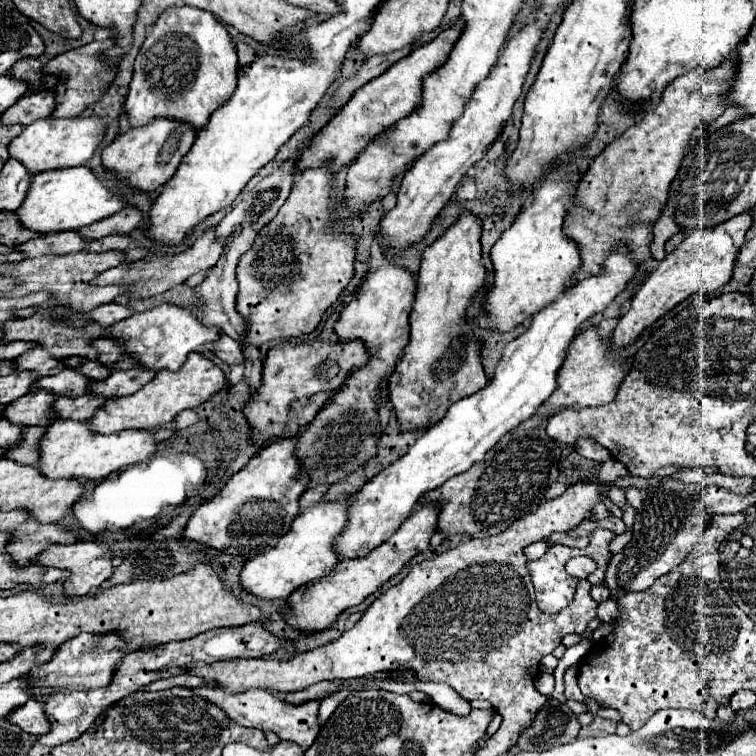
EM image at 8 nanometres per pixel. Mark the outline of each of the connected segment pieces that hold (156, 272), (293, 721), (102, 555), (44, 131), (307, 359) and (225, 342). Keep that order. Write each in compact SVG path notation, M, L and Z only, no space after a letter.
M215 227L207 229L191 249L179 253L179 255L165 255L165 257L147 257L141 261L135 261L131 265L119 265L113 269L107 269L105 273L97 275L91 285L127 285L129 289L123 293L129 299L143 299L143 297L153 297L159 293L165 293L167 289L173 289L175 285L185 283L191 275L199 273L199 271L207 271L211 269L219 255L221 255L221 245L219 241L215 241Z
M197 687L195 689L201 697L207 697L207 701L219 705L233 721L237 721L243 727L255 727L261 731L273 731L283 741L297 743L303 751L311 747L315 737L319 735L319 701L307 701L301 705L289 705L277 697L273 697L265 689L249 689L245 693L227 693L219 687Z
M83 541L83 543L71 543L71 545L51 545L49 549L45 549L39 557L33 559L35 565L43 565L43 567L57 567L57 569L67 569L71 575L63 581L63 595L65 597L79 597L79 595L87 595L89 589L99 587L105 579L109 579L111 571L113 571L113 559L111 553L107 549L107 545L103 543L95 543L95 541Z
M73 117L73 119L39 119L27 127L9 143L11 159L17 159L29 173L43 173L55 169L77 167L89 161L103 139L103 119L101 117Z
M283 341L269 349L263 363L261 387L253 393L243 409L251 429L251 441L263 447L275 439L295 437L331 399L331 395L343 387L351 371L363 367L367 359L369 353L361 341L349 341L341 345L329 345L325 341L291 345Z
M221 333L221 337L213 343L213 353L221 361L225 361L229 365L235 365L235 363L241 363L243 361L243 353L239 349L239 343L235 339L227 337L225 333Z

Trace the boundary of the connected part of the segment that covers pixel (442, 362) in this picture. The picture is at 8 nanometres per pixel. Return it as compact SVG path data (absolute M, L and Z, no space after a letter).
M463 213L455 225L447 229L447 233L429 245L421 257L421 269L417 277L415 289L415 303L409 317L411 325L411 341L405 347L405 353L395 367L395 373L389 377L389 401L395 409L399 429L401 431L415 431L415 429L429 429L437 421L441 421L447 409L487 385L487 375L479 361L479 343L471 337L471 325L465 325L465 311L475 295L475 291L485 281L485 269L481 265L481 227L479 219L471 213Z

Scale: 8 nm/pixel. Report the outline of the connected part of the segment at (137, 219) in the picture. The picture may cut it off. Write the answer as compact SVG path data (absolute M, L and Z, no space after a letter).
M123 207L119 213L105 217L105 221L97 221L95 225L87 225L83 229L77 229L81 237L87 241L101 239L107 235L123 235L133 231L141 223L141 213L135 207Z

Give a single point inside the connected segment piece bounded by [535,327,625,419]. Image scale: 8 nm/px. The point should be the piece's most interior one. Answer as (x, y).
(590, 377)

